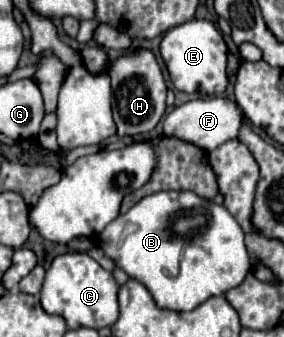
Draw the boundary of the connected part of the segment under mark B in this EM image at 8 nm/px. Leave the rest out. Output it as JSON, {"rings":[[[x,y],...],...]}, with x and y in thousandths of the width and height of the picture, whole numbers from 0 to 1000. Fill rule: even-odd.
{"rings":[[[563,567],[493,591],[458,626],[415,638],[366,674],[359,709],[345,697],[345,727],[465,828],[486,828],[521,852],[549,905],[606,923],[676,923],[725,887],[824,858],[887,804],[887,769],[838,656],[789,608],[711,591],[676,567]]]}

